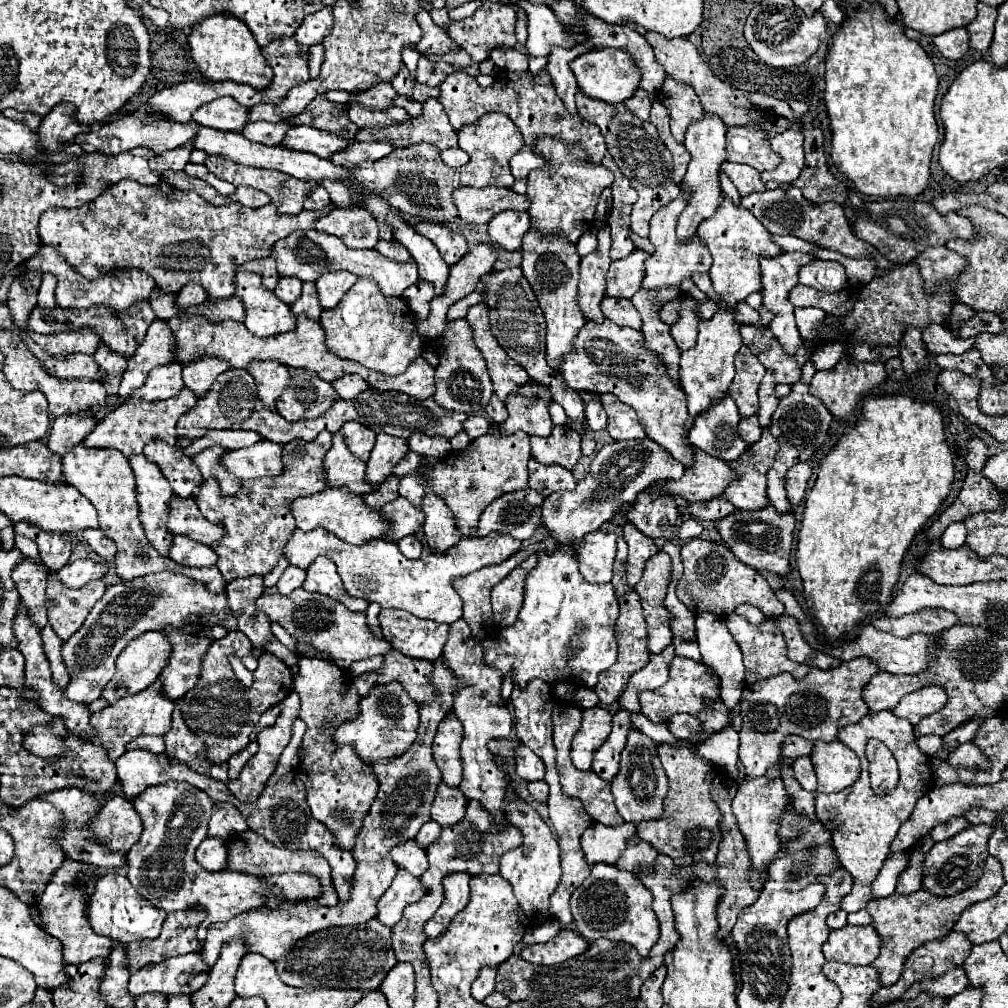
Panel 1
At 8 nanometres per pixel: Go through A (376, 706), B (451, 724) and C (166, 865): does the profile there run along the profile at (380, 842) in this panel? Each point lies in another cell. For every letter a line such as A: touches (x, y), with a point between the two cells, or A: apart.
A: touches (409, 745)
B: touches (431, 747)
C: touches (228, 920)

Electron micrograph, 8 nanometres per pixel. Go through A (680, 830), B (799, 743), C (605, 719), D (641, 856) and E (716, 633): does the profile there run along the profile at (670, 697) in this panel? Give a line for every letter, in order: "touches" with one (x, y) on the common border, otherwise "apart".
A: touches (707, 706)
B: apart
C: apart
D: apart
E: touches (714, 675)

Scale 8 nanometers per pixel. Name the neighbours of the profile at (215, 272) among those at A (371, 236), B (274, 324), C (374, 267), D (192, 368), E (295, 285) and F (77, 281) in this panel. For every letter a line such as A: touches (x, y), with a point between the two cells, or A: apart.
A: touches (322, 217)
B: touches (234, 282)
C: touches (287, 236)
D: apart
E: apart
F: touches (102, 272)

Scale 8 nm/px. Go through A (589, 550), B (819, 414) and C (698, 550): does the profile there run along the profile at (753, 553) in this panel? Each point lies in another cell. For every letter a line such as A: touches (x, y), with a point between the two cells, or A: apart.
A: apart
B: touches (776, 510)
C: touches (739, 559)

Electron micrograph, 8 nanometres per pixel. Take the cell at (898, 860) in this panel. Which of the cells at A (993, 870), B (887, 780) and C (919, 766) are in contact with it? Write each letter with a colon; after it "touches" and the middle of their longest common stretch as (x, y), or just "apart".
A: touches (885, 896)
B: apart
C: touches (877, 876)

